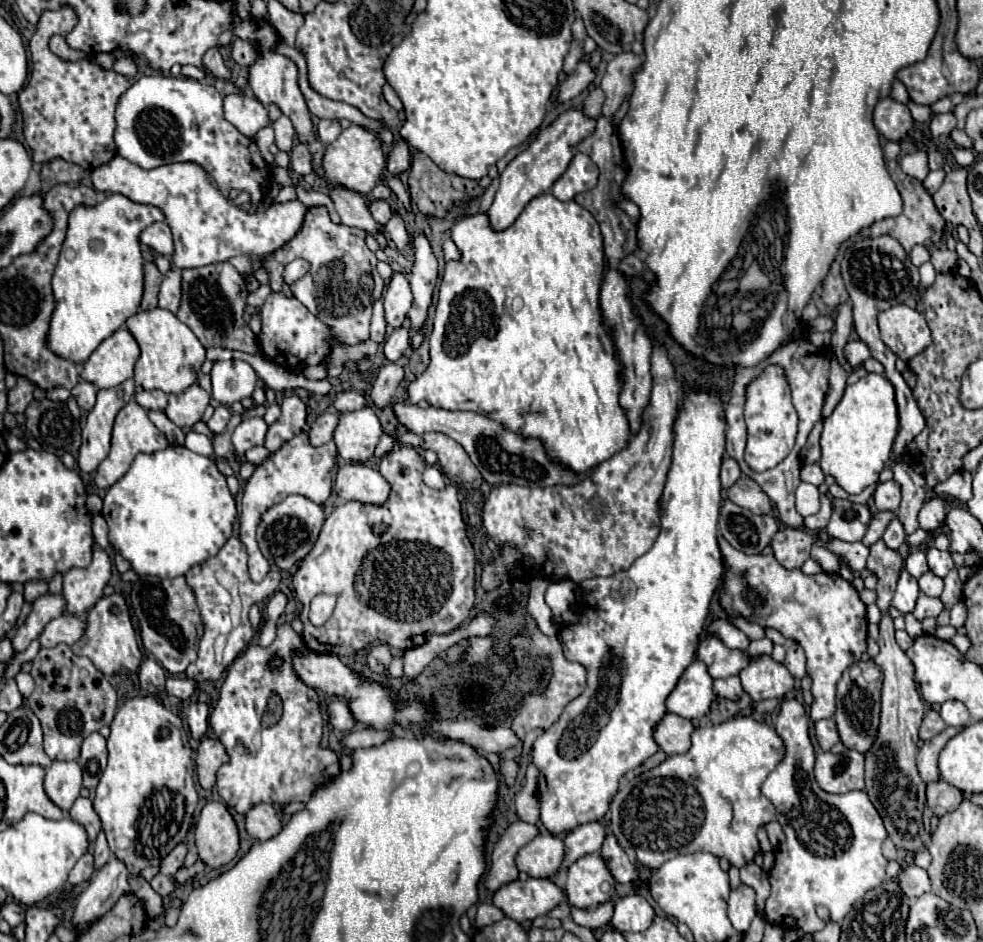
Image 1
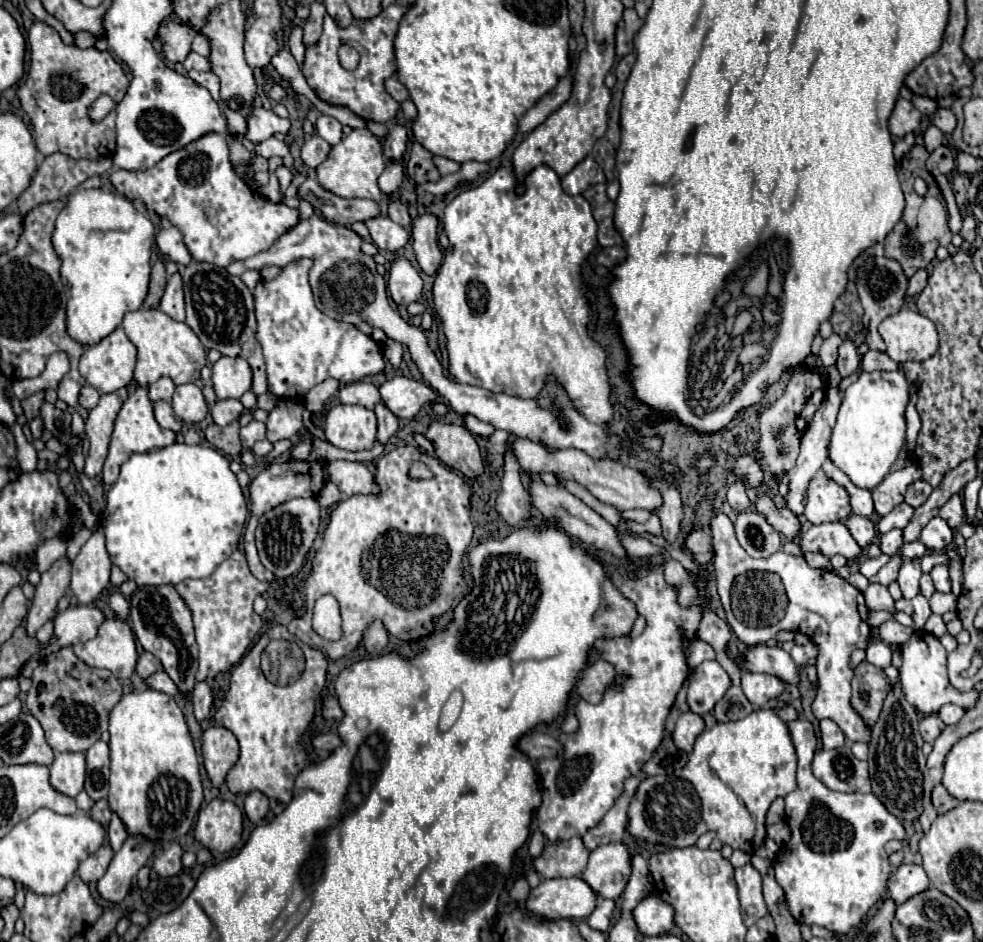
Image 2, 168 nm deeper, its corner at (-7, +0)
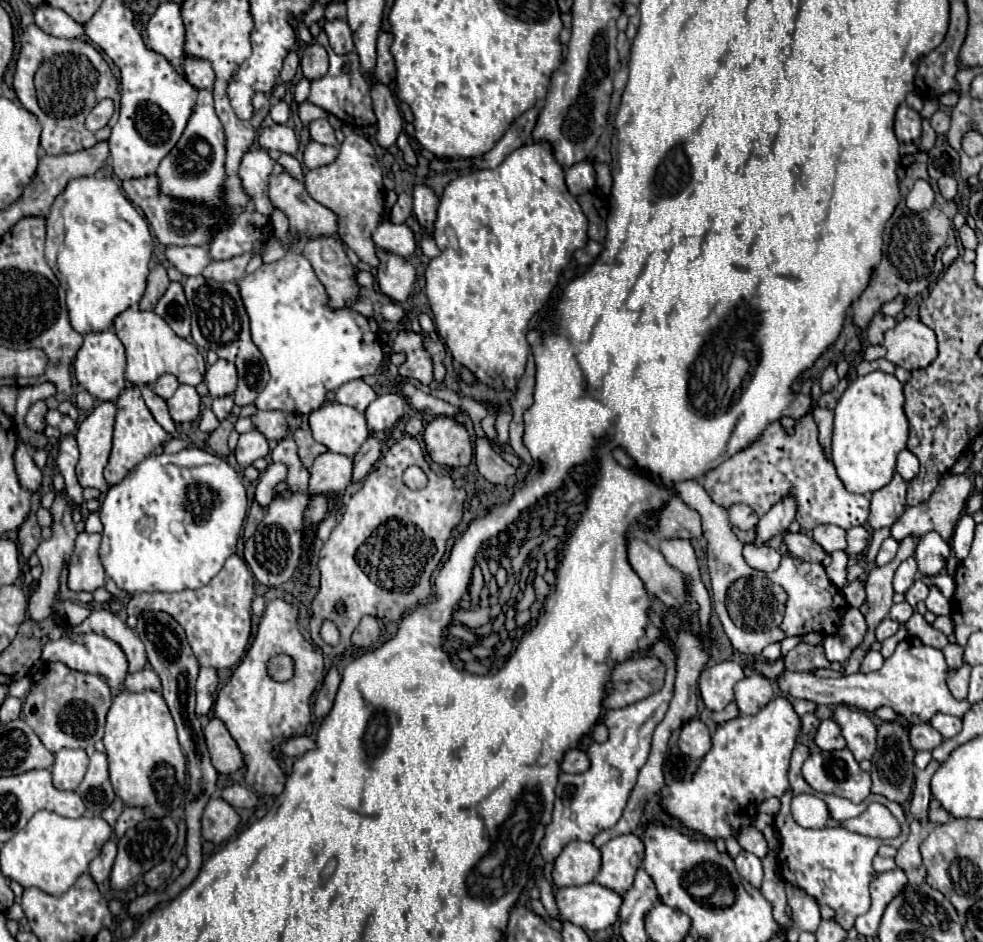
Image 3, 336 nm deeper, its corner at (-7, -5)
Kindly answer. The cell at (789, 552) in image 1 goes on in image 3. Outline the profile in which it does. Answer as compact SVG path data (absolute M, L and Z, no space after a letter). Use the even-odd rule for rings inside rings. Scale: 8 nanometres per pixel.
M822 524L812 532L812 538L830 554L834 550L846 548L846 532L834 524Z

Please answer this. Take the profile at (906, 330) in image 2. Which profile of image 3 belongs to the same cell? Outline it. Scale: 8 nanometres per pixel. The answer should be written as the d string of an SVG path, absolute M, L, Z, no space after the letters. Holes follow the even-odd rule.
M904 318L888 330L884 348L888 350L886 360L906 370L926 368L938 354L936 334L914 318Z

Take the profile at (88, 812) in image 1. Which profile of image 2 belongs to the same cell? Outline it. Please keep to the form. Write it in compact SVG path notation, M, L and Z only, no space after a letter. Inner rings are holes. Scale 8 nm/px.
M100 799L100 801L96 801L94 803L94 807L92 807L92 811L90 811L90 817L96 821L96 823L100 823L102 827L106 827L108 823L110 823L110 809L108 809L108 801L106 799Z

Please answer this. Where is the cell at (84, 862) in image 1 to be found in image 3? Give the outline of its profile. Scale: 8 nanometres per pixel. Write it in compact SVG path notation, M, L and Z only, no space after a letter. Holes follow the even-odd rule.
M108 840L104 844L104 848L100 850L100 854L90 862L90 876L96 880L96 884L102 884L104 880L108 880L110 872L112 872L112 864L116 858L116 842Z

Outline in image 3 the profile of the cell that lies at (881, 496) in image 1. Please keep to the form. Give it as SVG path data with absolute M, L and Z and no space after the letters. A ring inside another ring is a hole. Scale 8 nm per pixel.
M896 472L892 482L886 484L884 488L876 490L870 500L870 516L868 524L878 530L878 528L890 528L904 512L906 508L906 482L902 476Z

